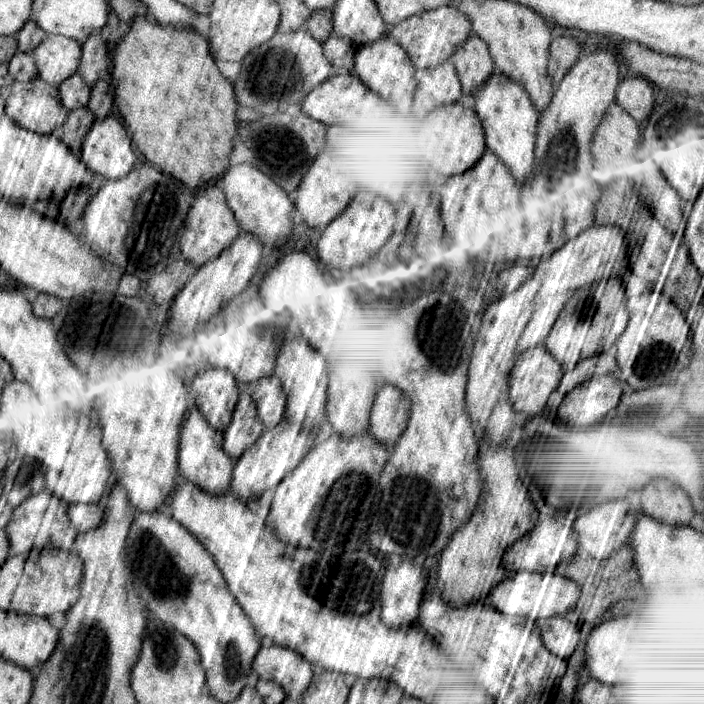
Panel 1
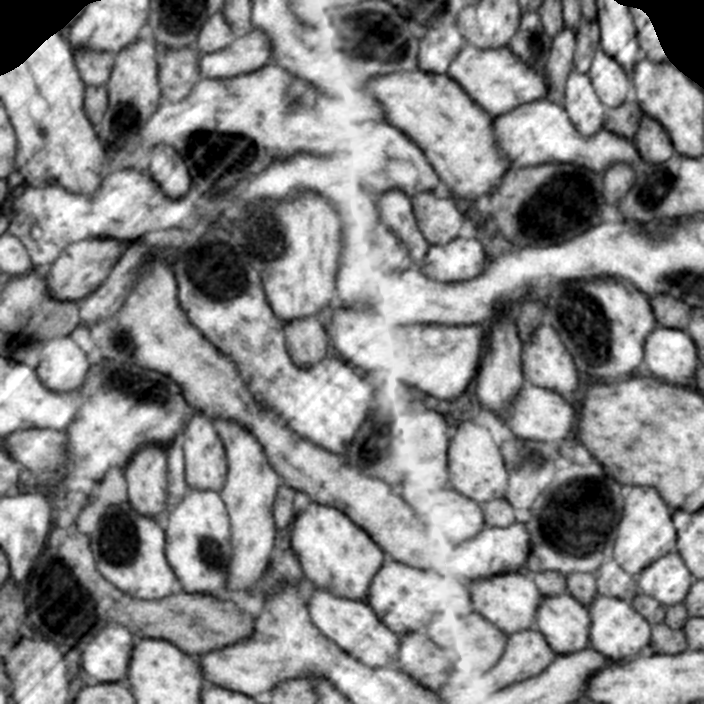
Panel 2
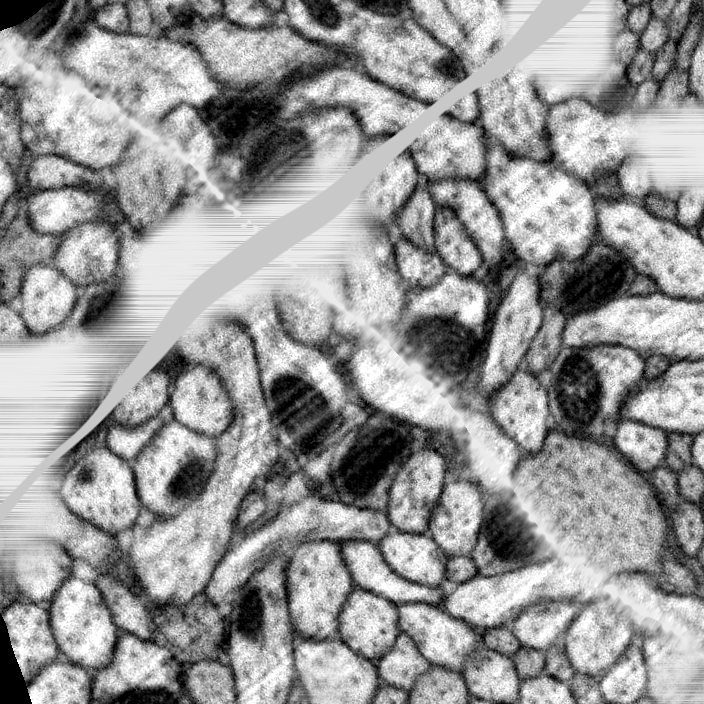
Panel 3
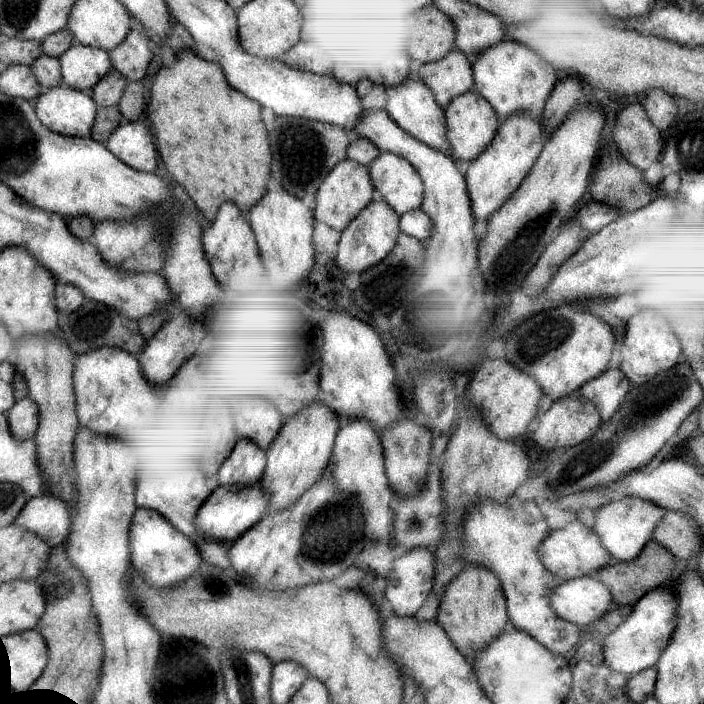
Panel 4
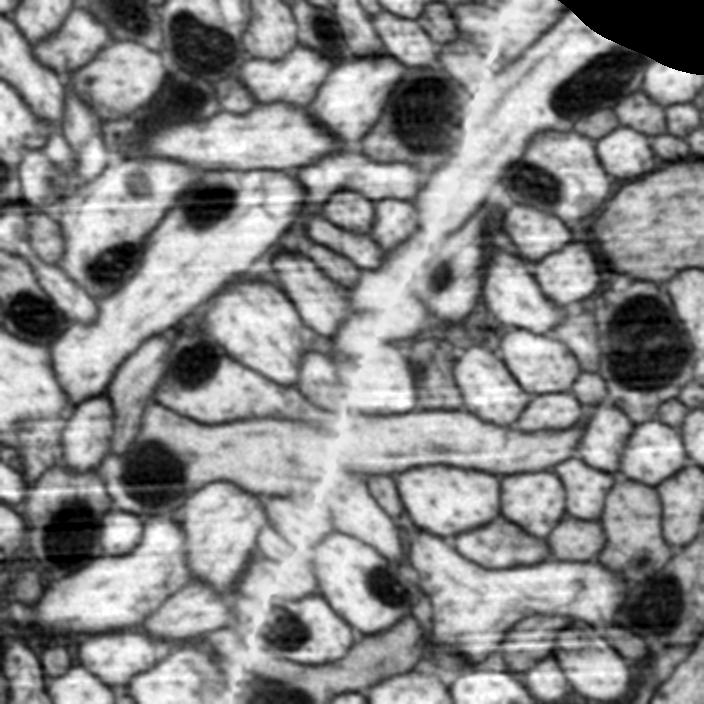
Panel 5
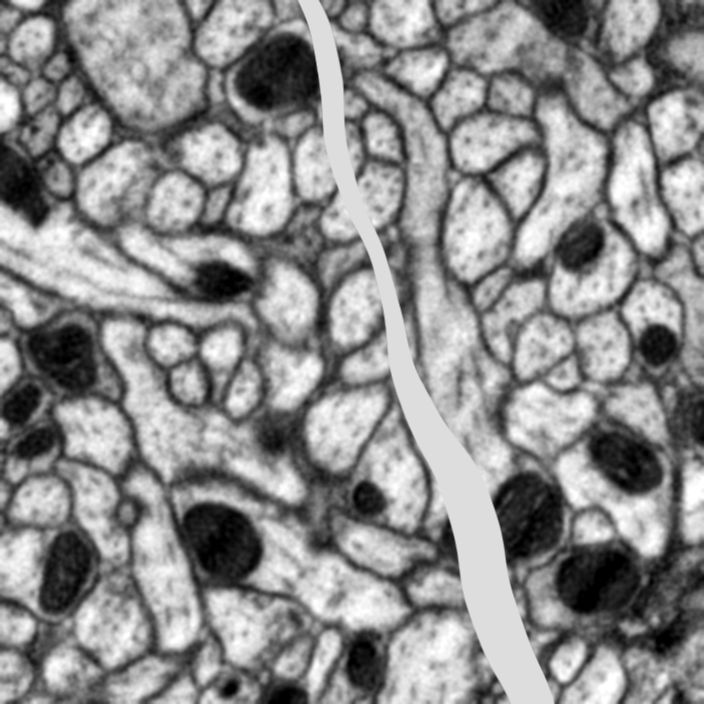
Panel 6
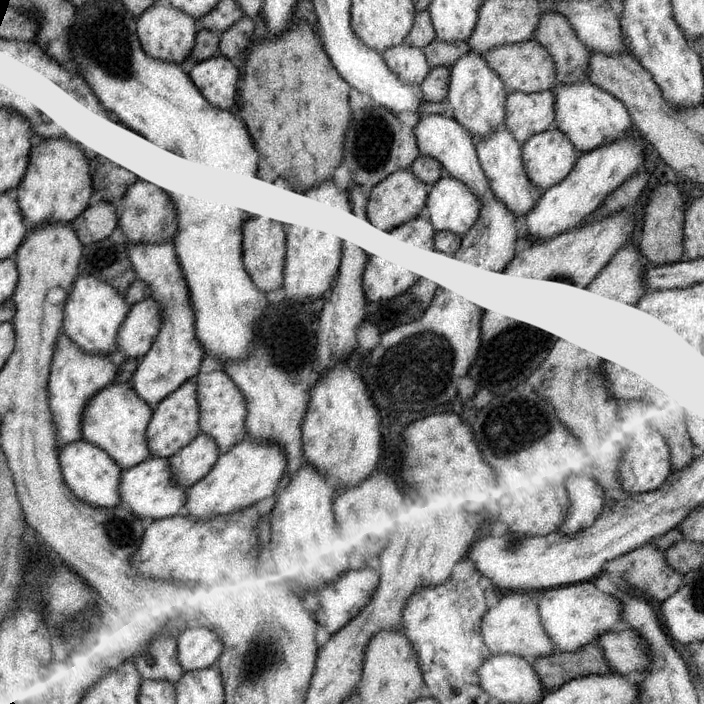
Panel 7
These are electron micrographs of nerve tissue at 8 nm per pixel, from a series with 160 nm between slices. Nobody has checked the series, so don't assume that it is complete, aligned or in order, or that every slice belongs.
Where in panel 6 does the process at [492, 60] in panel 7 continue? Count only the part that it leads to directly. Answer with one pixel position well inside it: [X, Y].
[511, 38]

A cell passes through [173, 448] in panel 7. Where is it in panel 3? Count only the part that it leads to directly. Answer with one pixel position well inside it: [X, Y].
[457, 252]

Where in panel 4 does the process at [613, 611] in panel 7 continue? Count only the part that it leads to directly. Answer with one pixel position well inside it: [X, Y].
[624, 527]

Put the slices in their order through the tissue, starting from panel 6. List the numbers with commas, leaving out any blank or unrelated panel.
6, 5, 2, 1, 3, 4, 7

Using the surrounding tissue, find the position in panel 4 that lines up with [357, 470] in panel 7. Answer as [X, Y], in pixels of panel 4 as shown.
[404, 437]

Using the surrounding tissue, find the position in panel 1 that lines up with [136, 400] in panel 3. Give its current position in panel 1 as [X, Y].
[584, 411]

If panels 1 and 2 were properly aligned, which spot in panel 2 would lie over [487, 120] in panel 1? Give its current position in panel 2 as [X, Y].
[390, 637]

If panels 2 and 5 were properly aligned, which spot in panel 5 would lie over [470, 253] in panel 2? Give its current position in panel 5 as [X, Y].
[390, 217]

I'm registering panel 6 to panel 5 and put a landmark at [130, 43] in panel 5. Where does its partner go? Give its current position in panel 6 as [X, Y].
[80, 645]

